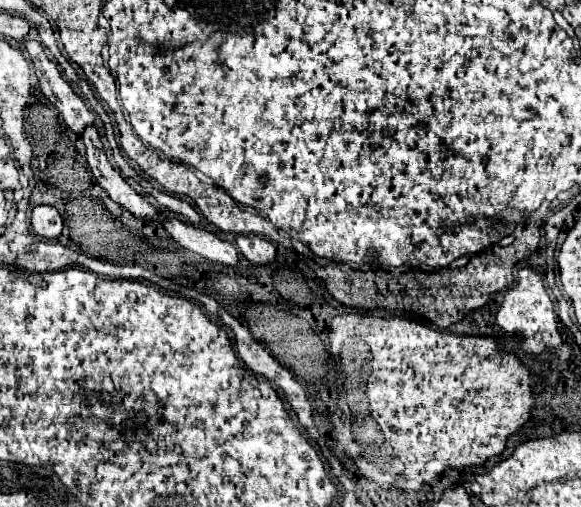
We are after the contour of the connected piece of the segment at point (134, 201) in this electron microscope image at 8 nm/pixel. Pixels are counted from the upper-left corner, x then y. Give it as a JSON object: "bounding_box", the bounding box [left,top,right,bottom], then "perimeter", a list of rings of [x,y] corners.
{"bounding_box":[81,127,159,223],"perimeter":[[[87,127],[87,131],[81,135],[83,137],[83,143],[87,147],[87,163],[97,179],[97,183],[107,191],[107,195],[123,205],[127,211],[131,211],[137,219],[143,219],[143,221],[151,221],[151,223],[157,223],[159,215],[157,215],[157,209],[147,203],[121,175],[117,169],[113,169],[103,153],[103,145],[101,145],[101,139],[99,139],[99,133],[95,127]]]}

